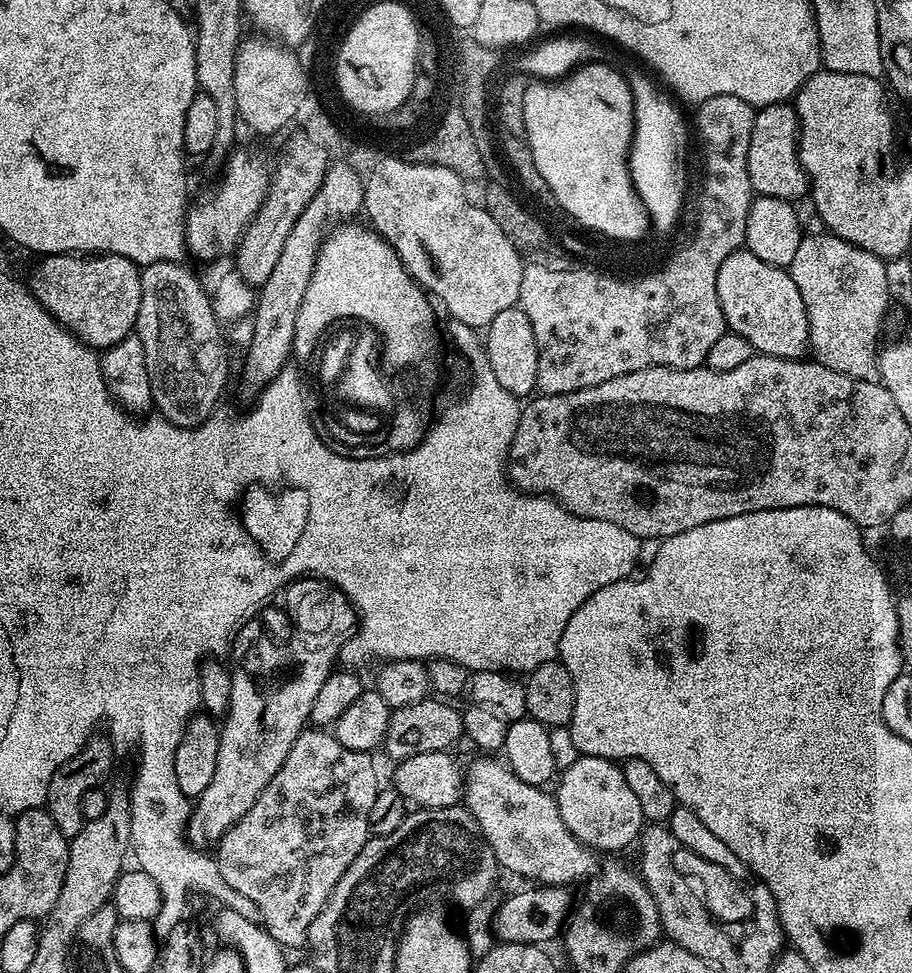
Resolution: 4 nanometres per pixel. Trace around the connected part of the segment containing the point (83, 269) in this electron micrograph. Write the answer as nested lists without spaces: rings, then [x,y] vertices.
[[[61,254],[44,256],[41,261],[36,268],[36,277],[30,280],[31,291],[35,292],[44,309],[64,327],[70,329],[79,340],[83,340],[92,348],[103,350],[122,342],[122,338],[133,335],[142,290],[140,268],[131,260],[107,254],[96,254],[91,258],[85,258],[80,254]]]

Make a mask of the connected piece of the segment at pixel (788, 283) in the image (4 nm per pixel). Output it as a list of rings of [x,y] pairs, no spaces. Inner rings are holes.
[[[747,250],[730,254],[726,262],[718,266],[718,302],[722,306],[727,331],[737,332],[746,338],[759,355],[798,360],[809,351],[806,307],[788,268],[770,266],[770,262],[762,262],[762,258]]]

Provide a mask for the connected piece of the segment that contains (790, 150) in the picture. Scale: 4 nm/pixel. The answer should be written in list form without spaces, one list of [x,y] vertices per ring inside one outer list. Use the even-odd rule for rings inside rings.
[[[791,103],[768,104],[757,111],[754,118],[754,130],[750,130],[750,142],[746,154],[746,170],[750,174],[750,186],[756,196],[782,198],[797,202],[809,195],[808,176],[800,165],[798,141],[800,123],[795,107]]]

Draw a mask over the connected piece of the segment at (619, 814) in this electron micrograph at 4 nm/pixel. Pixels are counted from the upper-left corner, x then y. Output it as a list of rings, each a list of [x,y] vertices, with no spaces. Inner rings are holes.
[[[577,755],[572,765],[563,769],[559,773],[558,781],[560,785],[554,788],[556,805],[562,814],[562,822],[566,822],[566,830],[574,834],[584,845],[597,853],[603,854],[620,854],[623,848],[628,848],[637,843],[641,832],[646,827],[646,821],[642,814],[642,806],[638,803],[638,798],[630,791],[630,786],[624,777],[623,767],[619,763],[598,758],[597,756]]]

